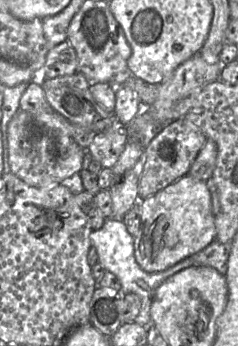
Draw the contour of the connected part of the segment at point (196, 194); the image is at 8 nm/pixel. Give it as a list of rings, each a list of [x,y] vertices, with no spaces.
[[[187,174],[139,202],[141,224],[134,237],[134,255],[139,266],[148,273],[172,267],[203,250],[216,237],[211,194],[205,181]]]

